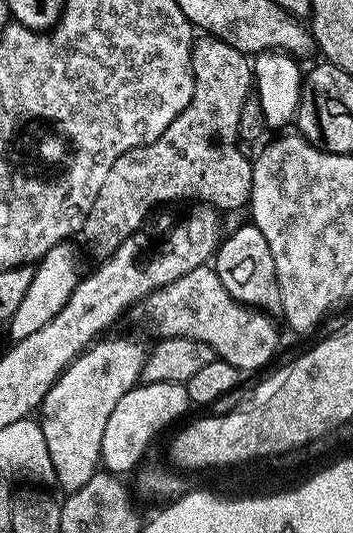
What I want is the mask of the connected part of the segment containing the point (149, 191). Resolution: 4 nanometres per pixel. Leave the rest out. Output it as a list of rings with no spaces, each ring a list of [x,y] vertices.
[[[204,35],[192,46],[192,74],[194,75],[194,83],[196,90],[190,99],[190,103],[182,110],[174,119],[174,123],[170,123],[170,127],[166,127],[166,131],[152,145],[140,145],[137,149],[131,149],[126,155],[119,157],[114,163],[114,167],[110,167],[110,175],[106,175],[106,183],[102,183],[102,191],[98,191],[98,199],[94,199],[94,207],[90,207],[90,211],[84,214],[84,228],[82,230],[82,238],[88,244],[87,252],[93,253],[96,259],[112,259],[119,254],[119,247],[123,245],[123,241],[132,233],[137,232],[141,228],[140,225],[148,217],[148,212],[155,205],[160,205],[163,201],[192,201],[191,203],[203,203],[212,206],[217,211],[225,211],[224,209],[240,209],[249,204],[252,195],[252,161],[244,158],[244,153],[239,149],[239,119],[242,116],[243,105],[250,98],[250,94],[254,89],[254,69],[250,64],[249,58],[240,50],[235,49],[233,45],[227,45],[220,38],[211,35]]]

